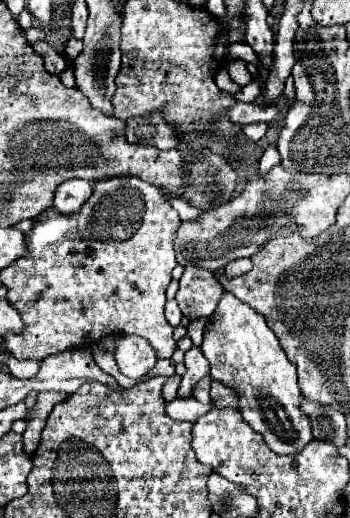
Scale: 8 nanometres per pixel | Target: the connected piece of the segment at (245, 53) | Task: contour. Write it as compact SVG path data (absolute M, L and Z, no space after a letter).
M243 42L229 44L227 50L229 50L229 54L227 54L229 60L231 60L231 58L241 58L241 60L253 64L253 66L259 66L259 64L261 64L261 62L259 62L259 54L255 54L255 52L253 52L247 44L243 44Z

